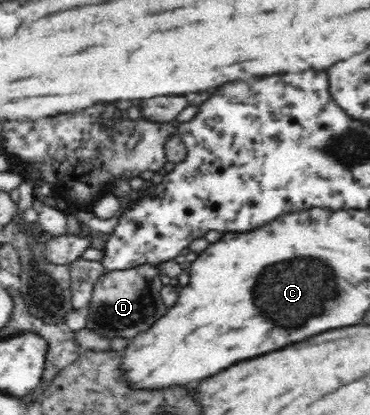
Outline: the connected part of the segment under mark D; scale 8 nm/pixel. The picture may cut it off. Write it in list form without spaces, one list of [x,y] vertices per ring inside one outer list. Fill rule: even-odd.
[[[150,264],[104,273],[93,286],[92,298],[85,310],[87,328],[109,339],[131,338],[150,328],[150,324],[167,310],[160,298],[163,284],[159,275],[160,272]]]

